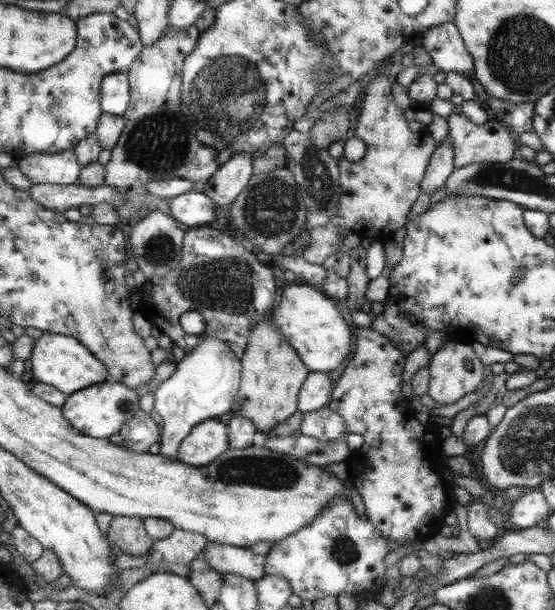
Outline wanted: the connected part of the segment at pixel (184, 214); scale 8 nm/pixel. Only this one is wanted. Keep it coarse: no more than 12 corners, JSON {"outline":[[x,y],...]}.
{"outline":[[201,189],[170,199],[170,215],[189,227],[219,222]]}

